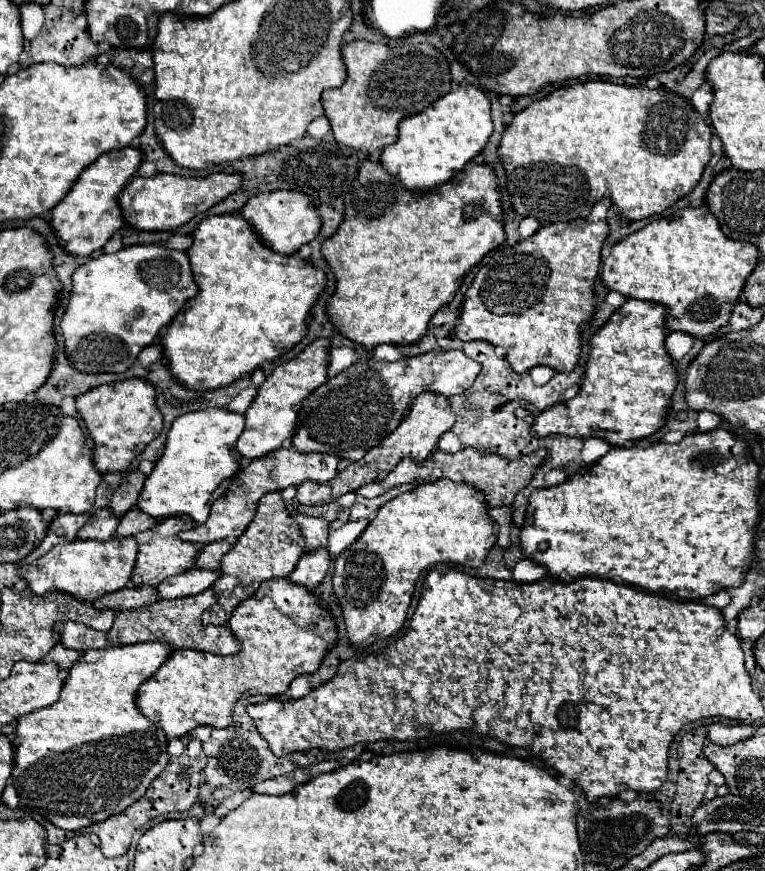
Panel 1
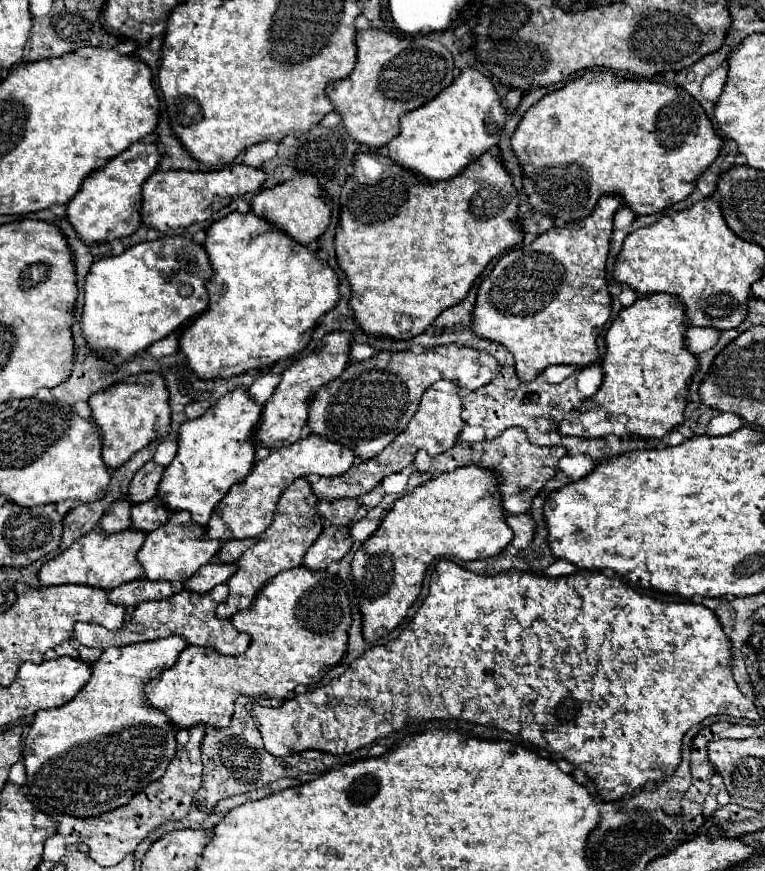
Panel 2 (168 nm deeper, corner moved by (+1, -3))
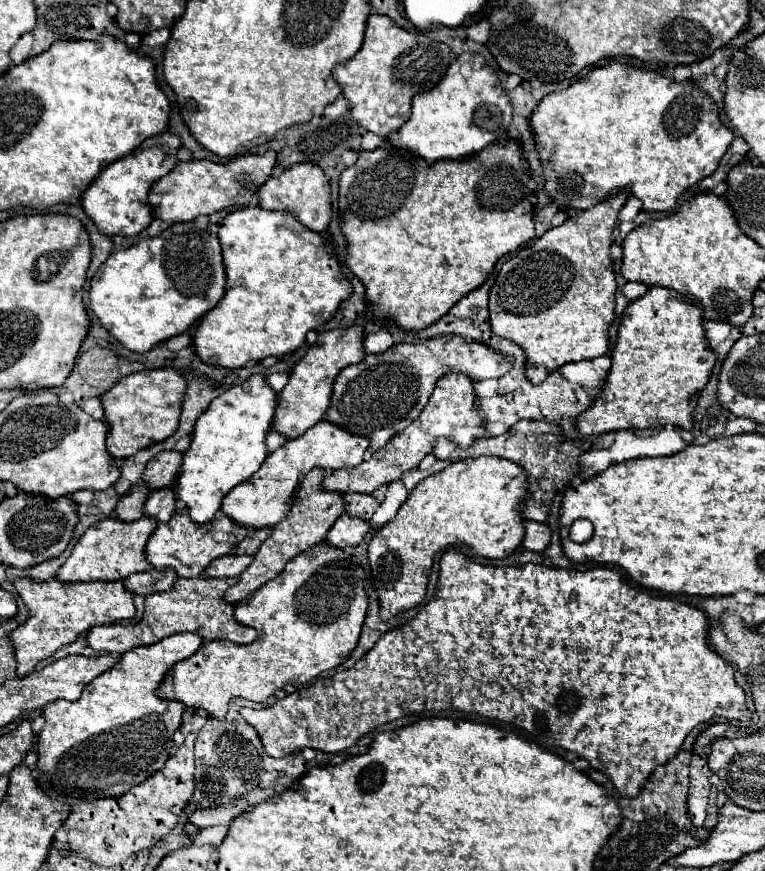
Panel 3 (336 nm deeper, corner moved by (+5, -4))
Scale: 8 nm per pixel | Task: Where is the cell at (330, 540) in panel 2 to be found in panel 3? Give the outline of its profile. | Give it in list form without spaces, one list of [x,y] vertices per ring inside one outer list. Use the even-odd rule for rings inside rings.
[[[342,515],[334,527],[328,531],[328,539],[326,543],[334,545],[334,547],[350,547],[350,545],[358,545],[366,535],[368,535],[370,527],[366,519],[360,517],[352,517],[352,515]]]

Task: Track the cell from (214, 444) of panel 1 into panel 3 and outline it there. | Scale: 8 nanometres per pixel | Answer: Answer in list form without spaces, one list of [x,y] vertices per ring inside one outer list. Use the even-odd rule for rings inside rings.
[[[250,375],[224,395],[216,397],[208,411],[200,415],[192,431],[192,445],[184,453],[178,483],[174,487],[196,523],[208,523],[222,507],[222,499],[242,481],[250,479],[268,457],[266,435],[272,429],[278,393],[266,383],[266,375]]]

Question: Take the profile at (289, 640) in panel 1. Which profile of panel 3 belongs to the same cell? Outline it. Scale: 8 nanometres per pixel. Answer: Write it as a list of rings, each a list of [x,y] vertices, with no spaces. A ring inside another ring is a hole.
[[[328,543],[312,545],[308,551],[300,553],[294,561],[286,565],[286,569],[266,585],[262,585],[254,595],[242,599],[236,605],[236,619],[242,625],[250,625],[260,631],[260,637],[250,645],[234,645],[226,641],[204,641],[202,647],[188,659],[178,661],[170,679],[162,683],[158,695],[162,699],[178,699],[186,707],[202,707],[212,717],[224,719],[230,699],[236,695],[250,695],[250,701],[266,701],[274,695],[274,691],[282,689],[288,683],[304,685],[312,681],[322,671],[330,671],[344,663],[354,647],[358,645],[360,631],[368,611],[368,595],[366,595],[366,571],[354,563],[354,557],[344,549],[332,547]]]

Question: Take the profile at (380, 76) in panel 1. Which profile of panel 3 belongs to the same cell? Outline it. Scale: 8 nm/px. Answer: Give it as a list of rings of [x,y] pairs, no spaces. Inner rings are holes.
[[[370,15],[364,43],[360,51],[344,63],[338,63],[334,67],[334,77],[342,85],[342,95],[350,101],[350,113],[358,121],[358,125],[366,127],[368,131],[376,135],[390,135],[394,133],[400,125],[404,125],[410,119],[410,107],[412,107],[412,97],[418,91],[428,91],[432,89],[442,75],[446,73],[450,65],[450,47],[446,43],[438,43],[424,33],[410,33],[402,27],[398,27],[390,17],[384,15]]]

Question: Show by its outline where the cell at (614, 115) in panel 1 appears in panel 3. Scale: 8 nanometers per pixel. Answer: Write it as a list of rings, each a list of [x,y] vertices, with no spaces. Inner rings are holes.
[[[626,63],[594,67],[568,89],[546,95],[534,109],[530,123],[544,167],[544,191],[564,211],[590,209],[614,189],[628,189],[642,201],[646,211],[670,211],[682,191],[718,169],[722,155],[734,141],[732,129],[720,121],[710,95],[692,83],[676,83],[656,71]]]

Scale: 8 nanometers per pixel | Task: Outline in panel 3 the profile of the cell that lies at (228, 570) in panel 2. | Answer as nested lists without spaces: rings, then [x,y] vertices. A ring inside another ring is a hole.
[[[226,555],[222,559],[214,559],[214,563],[210,563],[210,567],[202,575],[204,577],[236,577],[252,561],[254,561],[252,555]]]

